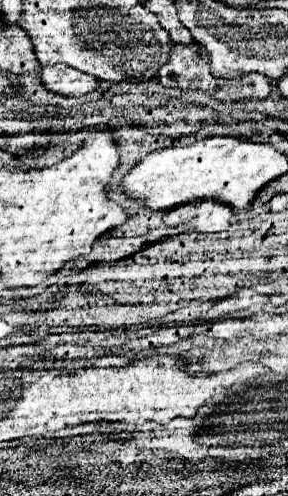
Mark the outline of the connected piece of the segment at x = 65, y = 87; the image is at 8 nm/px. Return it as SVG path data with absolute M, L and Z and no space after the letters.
M47 65L41 69L43 85L63 97L81 97L99 89L99 81L67 65Z

